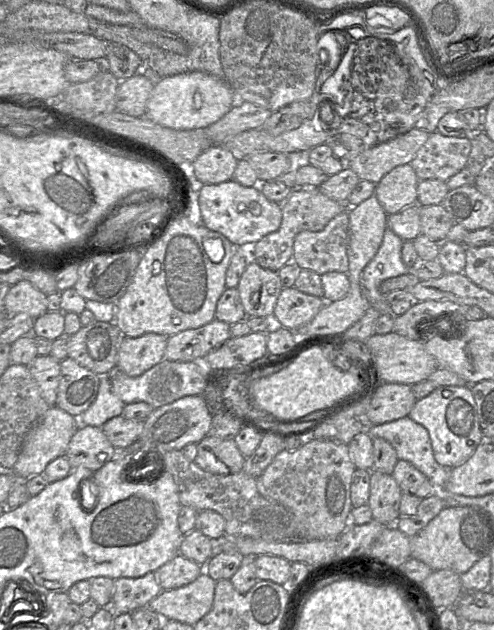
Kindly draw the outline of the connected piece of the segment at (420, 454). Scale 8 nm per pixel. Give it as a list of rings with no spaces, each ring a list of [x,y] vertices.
[[[406,416],[373,425],[368,434],[372,438],[387,440],[396,450],[398,460],[411,463],[436,489],[444,489],[452,468],[446,468],[435,460],[429,433],[422,425]]]

